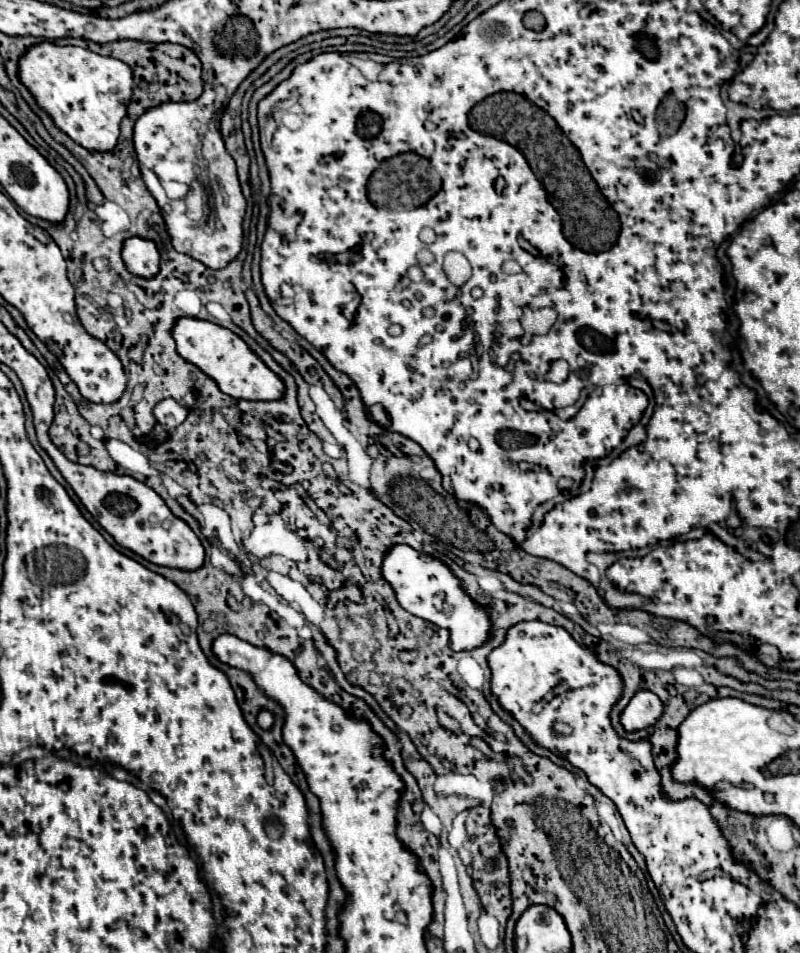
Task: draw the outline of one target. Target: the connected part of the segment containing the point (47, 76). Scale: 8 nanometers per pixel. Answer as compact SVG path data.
M41 42L29 46L17 62L19 80L37 100L53 124L71 140L93 152L111 152L119 138L119 124L133 90L133 72L121 60L99 56L87 48L57 46L55 42Z

